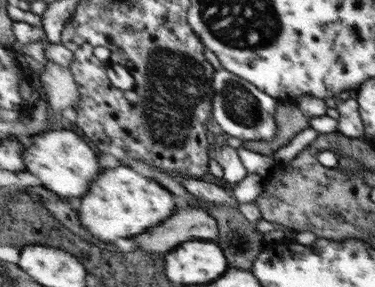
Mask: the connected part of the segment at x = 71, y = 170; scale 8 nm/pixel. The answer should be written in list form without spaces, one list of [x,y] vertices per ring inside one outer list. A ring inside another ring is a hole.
[[[55,128],[39,132],[31,137],[31,143],[25,146],[25,164],[27,171],[43,180],[45,188],[57,196],[83,196],[91,180],[96,182],[104,169],[99,169],[99,160],[95,152],[79,133],[71,129]]]

